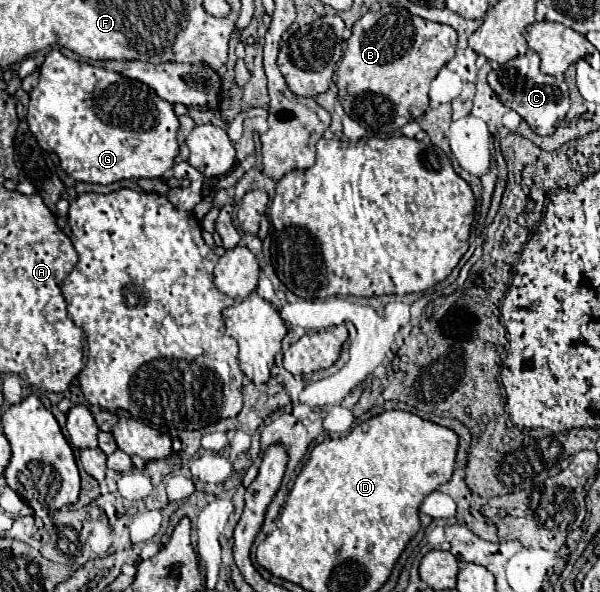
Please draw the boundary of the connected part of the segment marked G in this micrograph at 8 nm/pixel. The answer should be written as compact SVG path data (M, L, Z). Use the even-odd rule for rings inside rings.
M52 49L46 59L44 59L44 65L40 69L40 83L32 89L30 93L30 105L28 105L28 127L32 131L32 135L36 137L38 145L48 151L48 153L56 153L60 157L60 167L76 181L84 181L84 183L100 183L100 185L108 185L108 183L114 183L114 181L120 181L120 179L158 179L158 177L164 177L172 167L174 167L174 157L178 155L178 143L176 143L176 131L180 127L178 123L178 117L174 115L172 111L172 105L166 103L164 99L160 99L158 95L154 95L154 89L146 87L144 83L140 81L132 81L116 71L110 71L110 69L104 69L104 67L94 67L94 65L88 65L88 63L78 63L74 59L68 59L64 57L58 49Z

